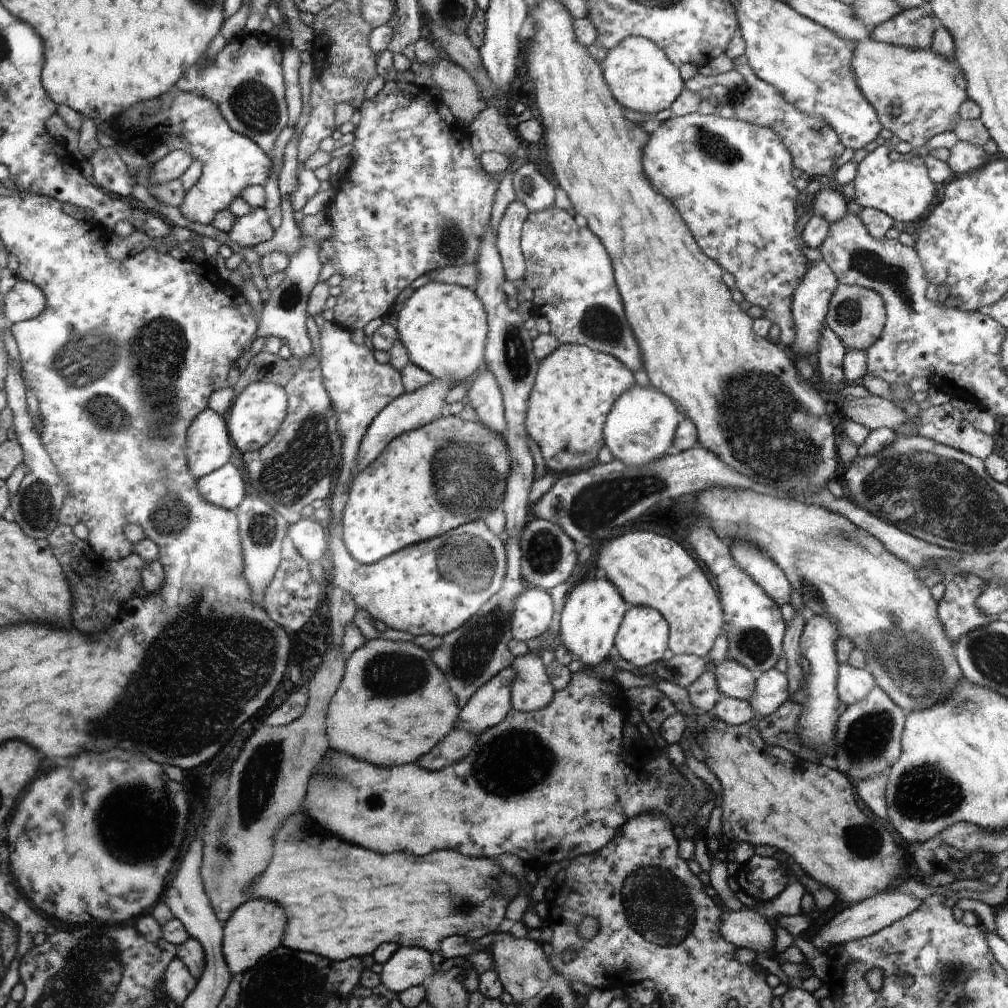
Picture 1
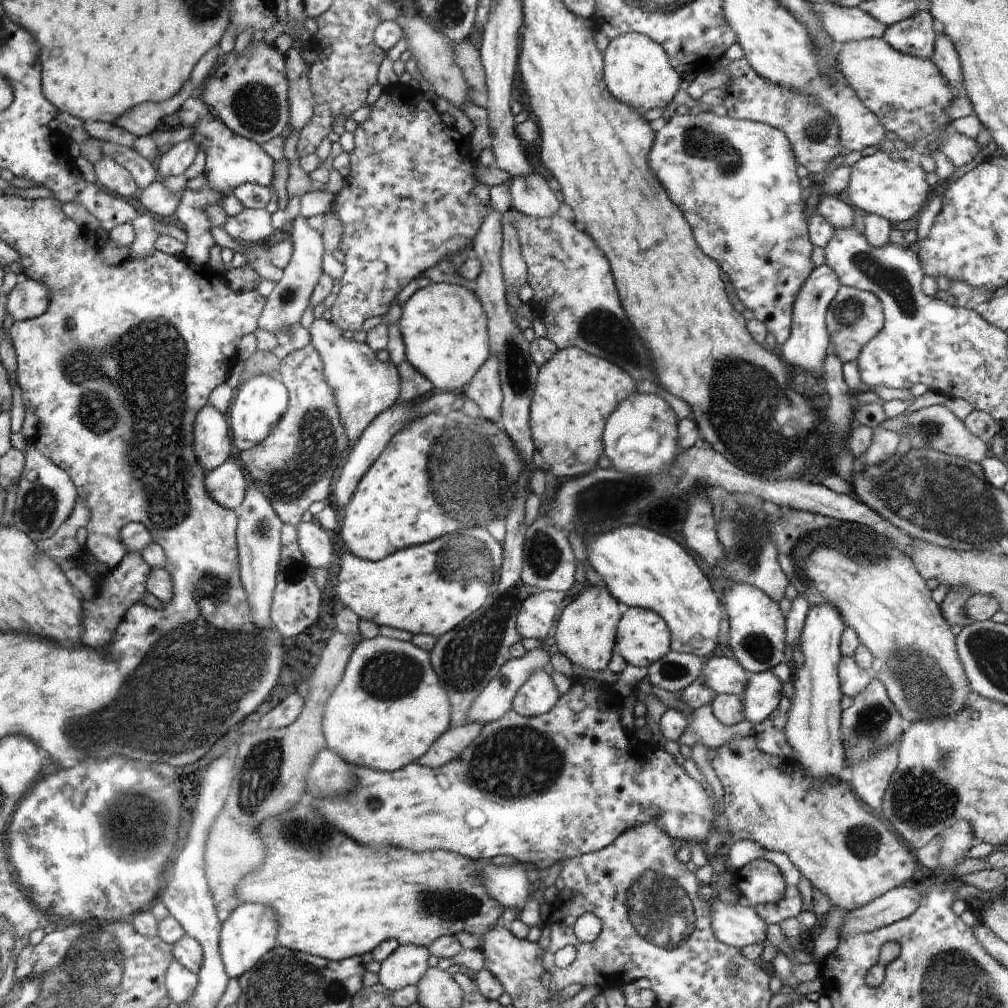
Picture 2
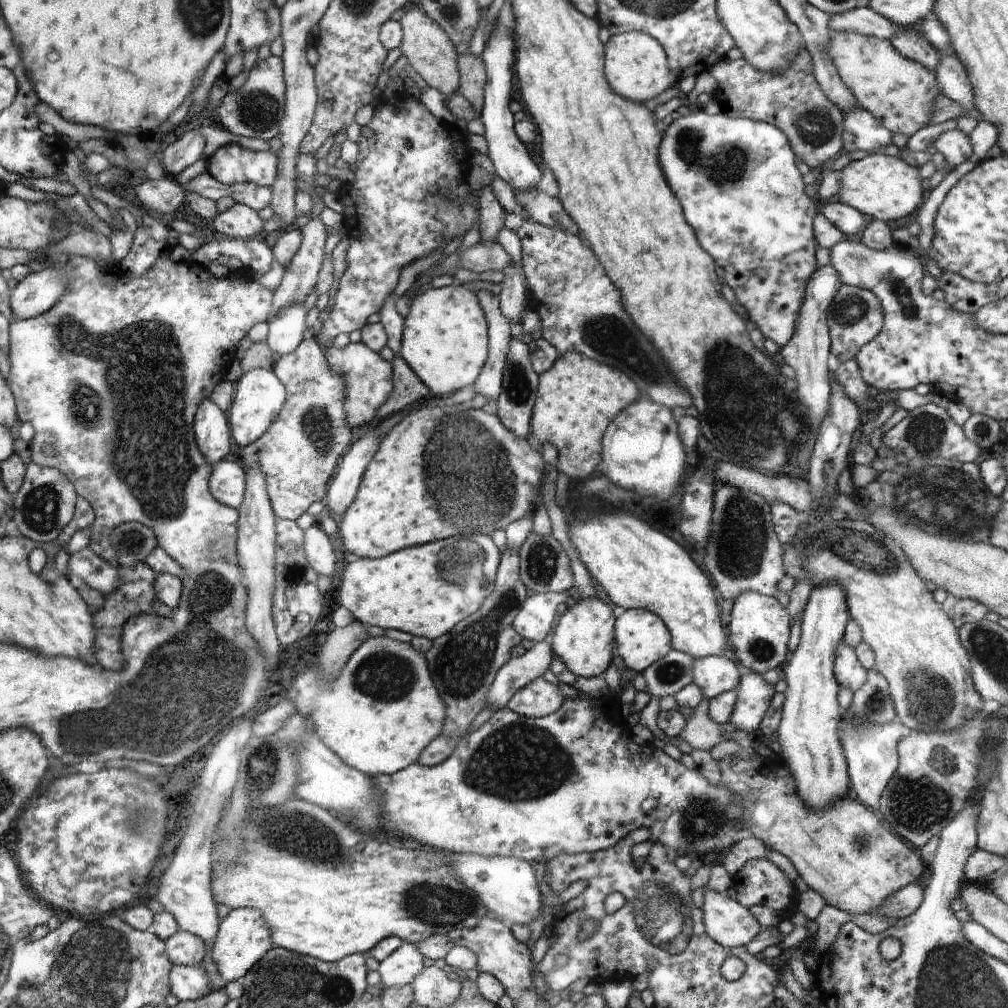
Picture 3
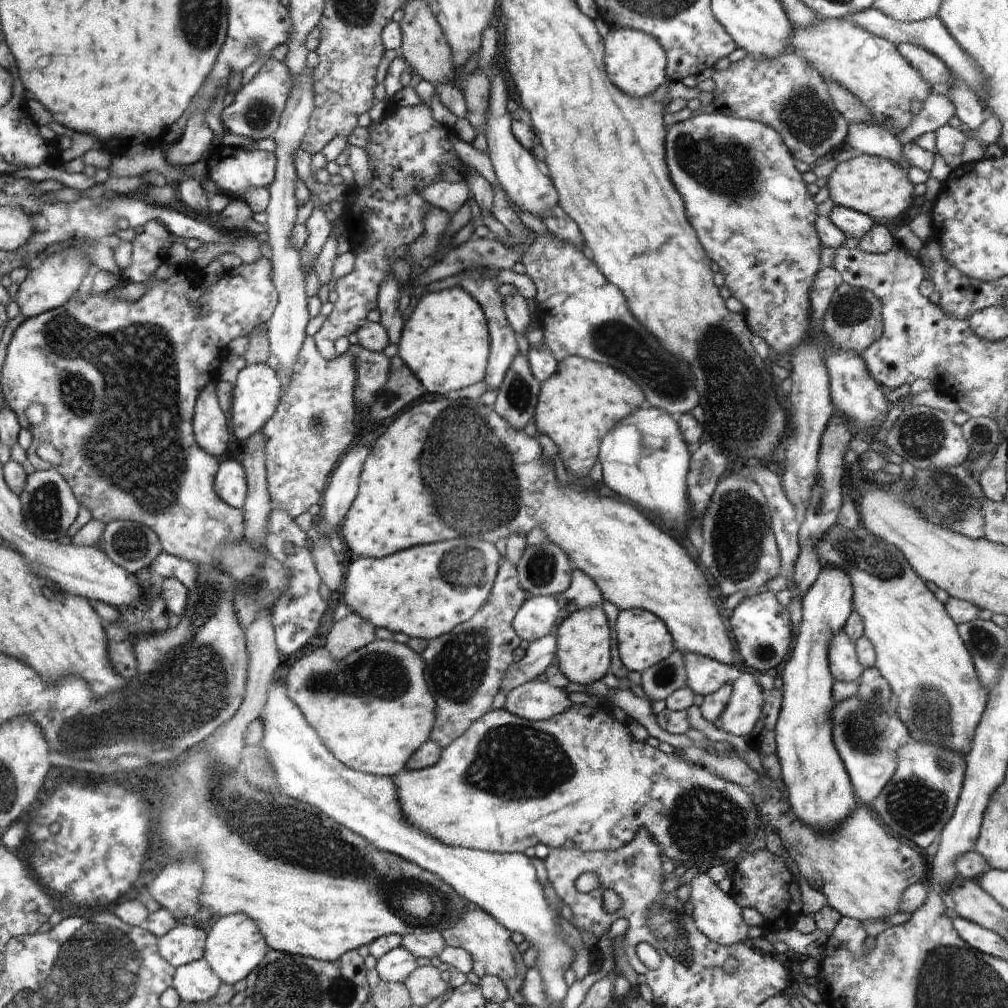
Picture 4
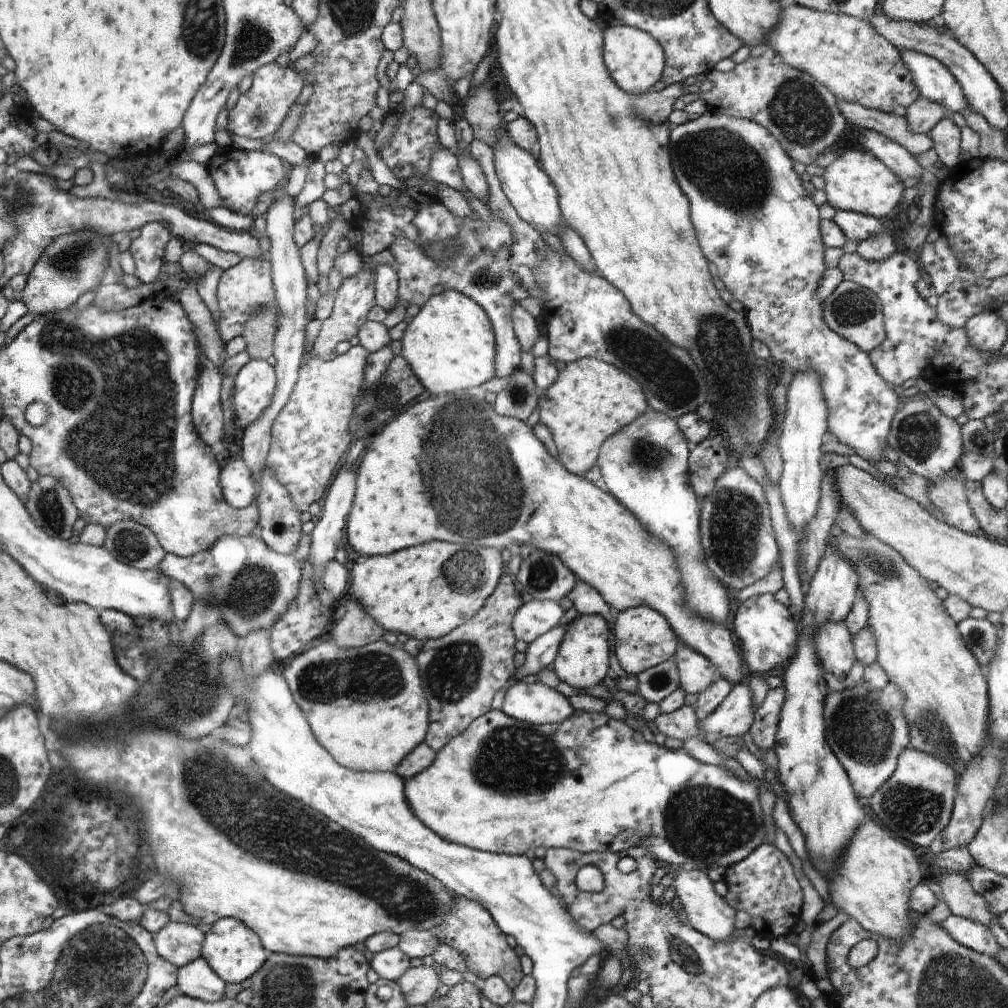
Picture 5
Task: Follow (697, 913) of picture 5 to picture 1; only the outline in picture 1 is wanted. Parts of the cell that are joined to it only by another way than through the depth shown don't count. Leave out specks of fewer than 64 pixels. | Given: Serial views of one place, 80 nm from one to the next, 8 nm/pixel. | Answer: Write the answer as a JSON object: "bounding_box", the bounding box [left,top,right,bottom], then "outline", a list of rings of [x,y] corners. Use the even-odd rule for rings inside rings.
{"bounding_box":[719,907,775,956],"outline":[[[742,907],[742,909],[737,911],[722,912],[719,931],[722,938],[725,938],[736,948],[750,948],[750,950],[754,950],[760,956],[771,952],[775,944],[775,930],[770,926],[769,922],[758,911],[747,907]]]}

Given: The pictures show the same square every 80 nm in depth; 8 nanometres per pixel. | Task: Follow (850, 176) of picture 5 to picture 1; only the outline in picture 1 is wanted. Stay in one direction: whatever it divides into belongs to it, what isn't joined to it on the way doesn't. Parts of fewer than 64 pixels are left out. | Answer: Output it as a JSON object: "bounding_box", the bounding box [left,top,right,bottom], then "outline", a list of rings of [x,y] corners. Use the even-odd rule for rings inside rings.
{"bounding_box":[854,146,935,222],"outline":[[[877,146],[872,152],[857,164],[857,173],[854,177],[855,200],[862,207],[870,207],[891,216],[894,220],[914,222],[932,207],[934,200],[935,183],[928,175],[925,157],[914,155],[910,161],[894,161],[888,157],[891,146]]]}

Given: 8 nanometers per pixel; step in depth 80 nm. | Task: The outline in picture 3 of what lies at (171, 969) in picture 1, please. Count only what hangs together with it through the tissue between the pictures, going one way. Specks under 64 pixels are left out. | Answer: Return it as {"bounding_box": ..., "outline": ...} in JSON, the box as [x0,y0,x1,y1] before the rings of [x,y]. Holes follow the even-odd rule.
{"bounding_box":[169,964,211,1002],"outline":[[[204,964],[195,966],[173,965],[169,974],[169,989],[179,1001],[190,1002],[202,998],[211,990]]]}

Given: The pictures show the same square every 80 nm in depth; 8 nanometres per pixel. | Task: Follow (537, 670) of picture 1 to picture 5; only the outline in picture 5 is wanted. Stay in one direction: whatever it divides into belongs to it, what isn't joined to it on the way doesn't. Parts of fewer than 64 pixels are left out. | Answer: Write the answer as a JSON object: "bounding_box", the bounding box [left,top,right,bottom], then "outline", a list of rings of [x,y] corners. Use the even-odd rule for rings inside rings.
{"bounding_box":[501,680,575,725],"outline":[[[522,680],[516,681],[513,686],[508,685],[501,711],[519,721],[547,725],[565,721],[575,710],[562,693],[546,686],[542,681],[528,684]]]}

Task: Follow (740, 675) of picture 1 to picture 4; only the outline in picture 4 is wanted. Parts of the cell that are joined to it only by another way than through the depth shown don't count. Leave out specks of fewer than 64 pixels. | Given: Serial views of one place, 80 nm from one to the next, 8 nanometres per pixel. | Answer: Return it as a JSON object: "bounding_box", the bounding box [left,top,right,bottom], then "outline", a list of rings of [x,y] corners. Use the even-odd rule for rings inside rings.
{"bounding_box":[685,653,742,696],"outline":[[[696,653],[685,654],[686,685],[696,696],[706,696],[721,689],[724,684],[733,685],[741,675],[742,668],[727,665],[713,658]]]}

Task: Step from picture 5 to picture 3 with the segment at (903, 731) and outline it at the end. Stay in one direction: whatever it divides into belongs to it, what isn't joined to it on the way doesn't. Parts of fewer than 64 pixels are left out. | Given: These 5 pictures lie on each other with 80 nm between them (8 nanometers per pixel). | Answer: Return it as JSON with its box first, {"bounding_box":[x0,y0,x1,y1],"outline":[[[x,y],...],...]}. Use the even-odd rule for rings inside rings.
{"bounding_box":[841,712,906,810],"outline":[[[847,712],[841,718],[841,727],[844,731],[844,741],[841,743],[847,762],[851,795],[870,809],[878,810],[881,794],[899,765],[898,743],[906,734],[892,721],[872,730],[870,722],[856,719]]]}

